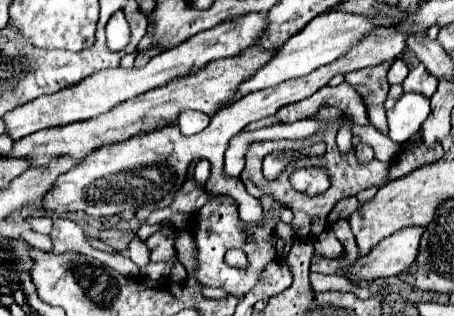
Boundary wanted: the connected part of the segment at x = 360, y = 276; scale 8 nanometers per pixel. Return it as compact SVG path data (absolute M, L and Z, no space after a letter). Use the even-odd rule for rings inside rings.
M408 226L370 250L368 256L360 256L350 268L348 276L352 282L390 278L404 272L418 256L418 244L424 228Z

